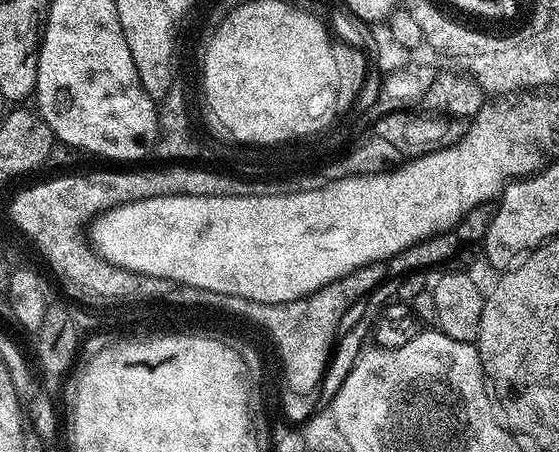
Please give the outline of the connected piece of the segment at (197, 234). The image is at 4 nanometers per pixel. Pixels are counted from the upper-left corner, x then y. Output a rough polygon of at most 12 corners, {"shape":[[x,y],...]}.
{"shape":[[514,114],[392,173],[93,217],[111,267],[303,299],[533,175]]}

